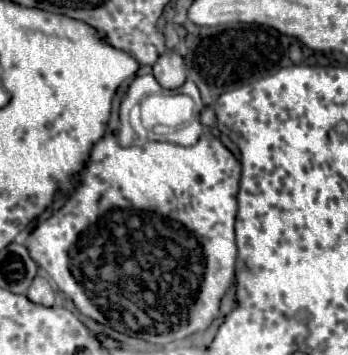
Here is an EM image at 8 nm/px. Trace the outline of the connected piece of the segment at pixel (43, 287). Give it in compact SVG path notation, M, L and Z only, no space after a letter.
M37 276L37 278L33 280L33 284L29 286L27 296L29 296L35 304L41 304L41 306L53 306L53 304L55 304L55 290L51 288L49 280L43 278L43 276Z

